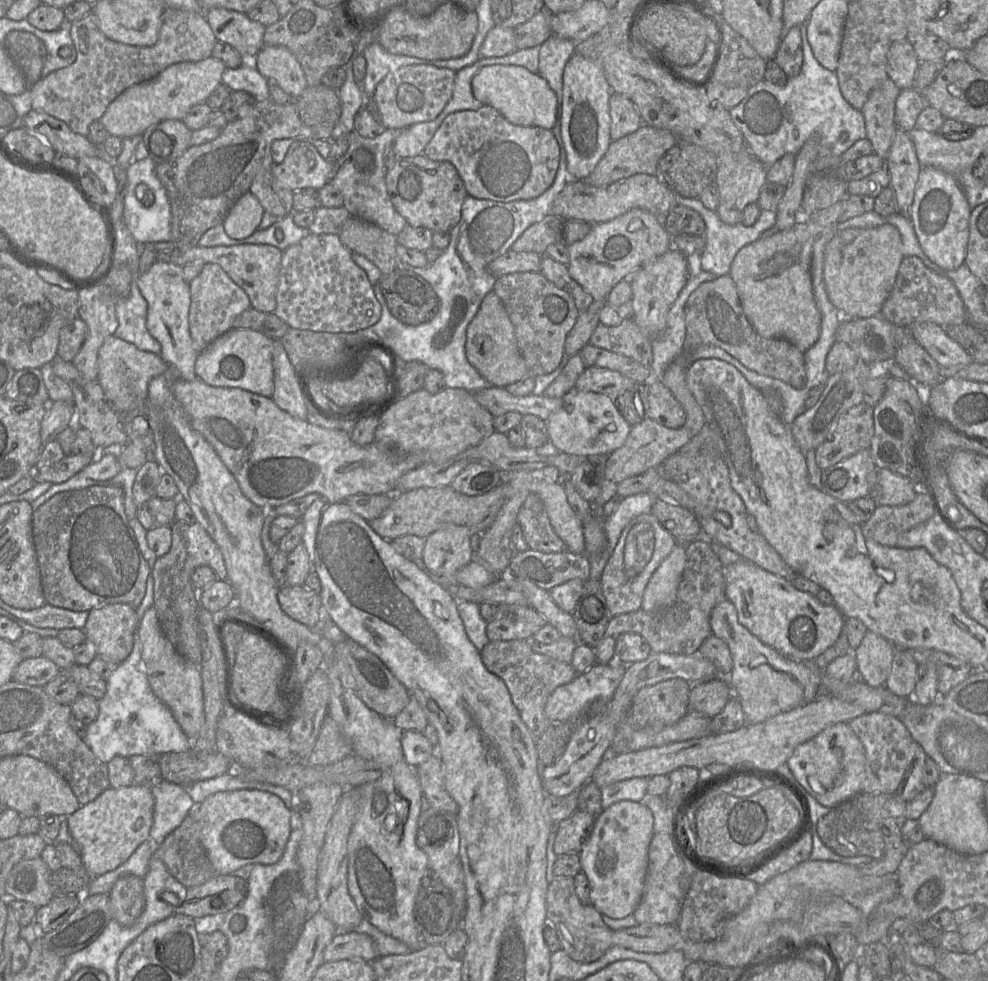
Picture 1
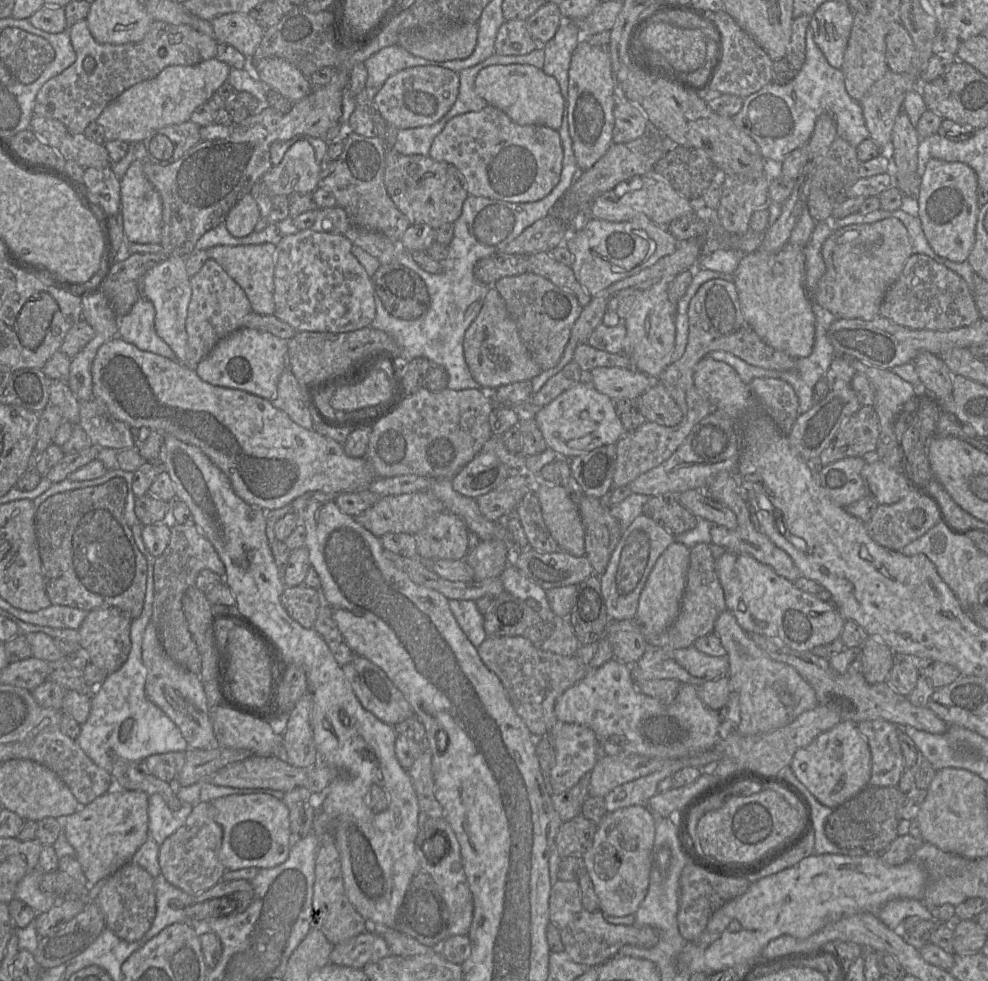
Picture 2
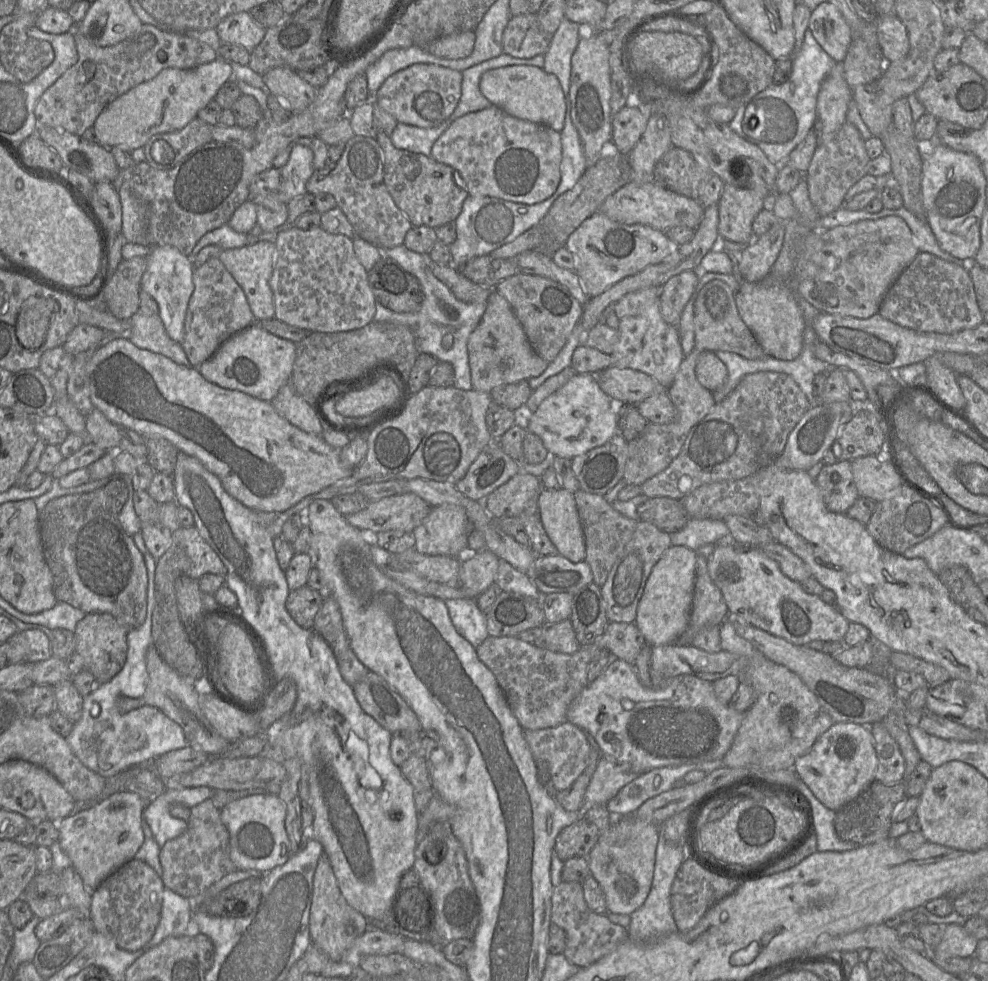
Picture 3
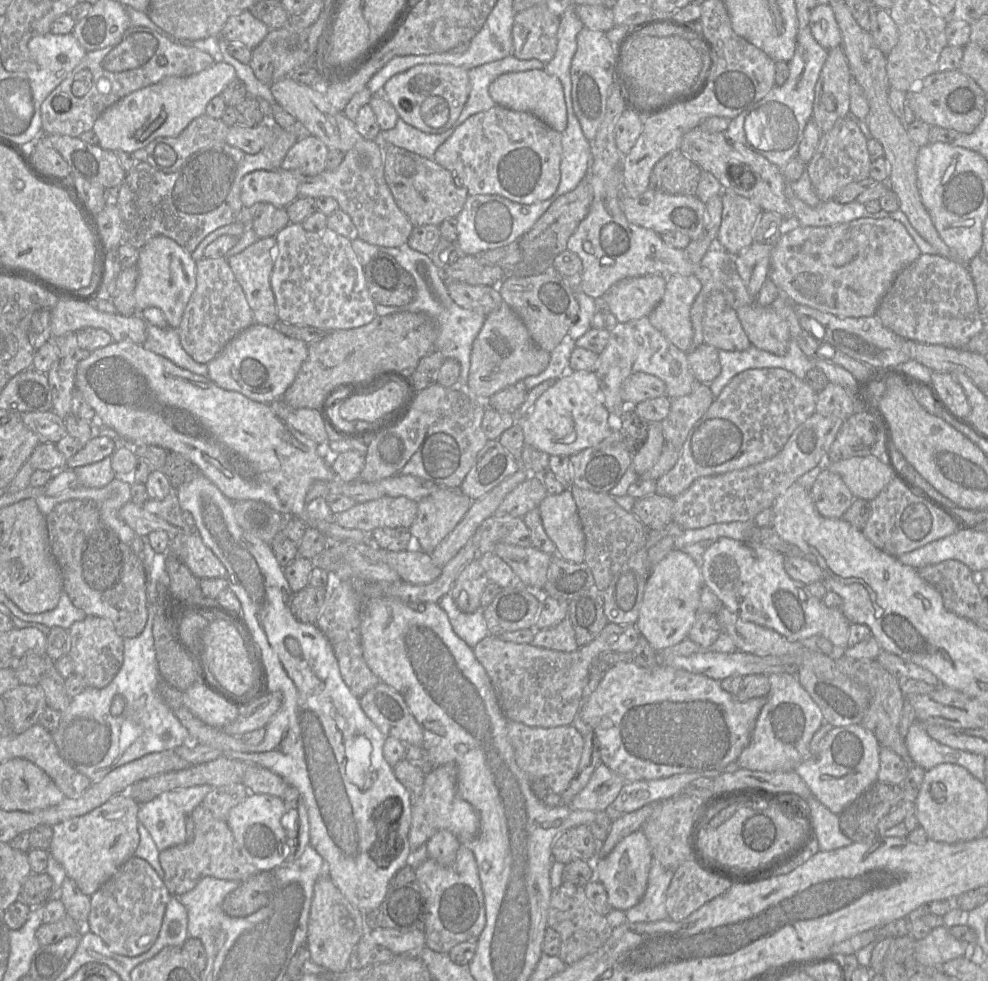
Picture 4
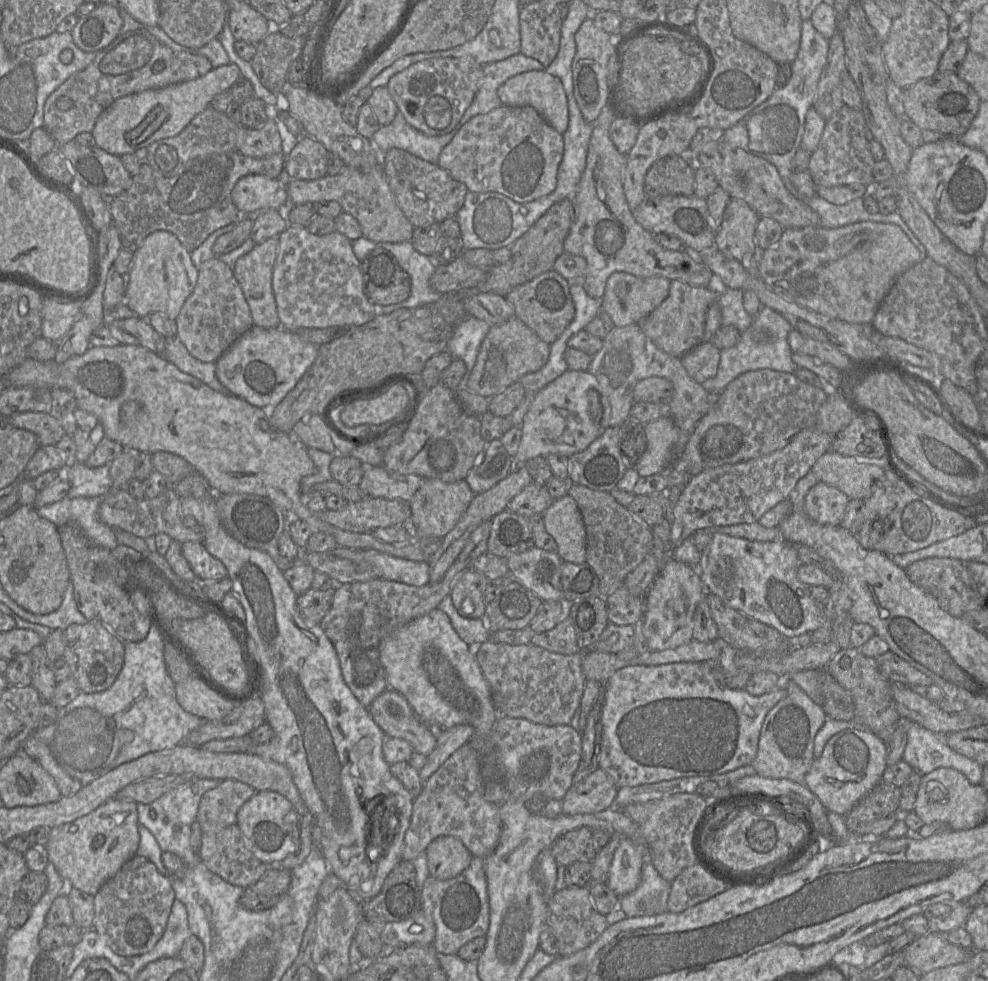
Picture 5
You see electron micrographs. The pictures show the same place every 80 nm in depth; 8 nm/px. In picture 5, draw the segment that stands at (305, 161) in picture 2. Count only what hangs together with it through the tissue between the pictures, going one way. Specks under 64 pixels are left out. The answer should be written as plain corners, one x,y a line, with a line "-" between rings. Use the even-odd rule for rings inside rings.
249,174
235,184
231,197
243,216
254,216
264,209
288,207
286,179
272,179
260,174

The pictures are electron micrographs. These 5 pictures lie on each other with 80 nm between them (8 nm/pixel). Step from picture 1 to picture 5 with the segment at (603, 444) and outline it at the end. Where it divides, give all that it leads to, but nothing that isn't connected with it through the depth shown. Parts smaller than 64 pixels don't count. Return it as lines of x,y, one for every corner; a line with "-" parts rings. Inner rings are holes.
566,370
555,380
540,389
534,396
528,411
520,425
521,441
517,453
512,457
511,472
517,470
534,457
546,457
549,454
561,454
567,457
586,449
605,429
600,426
602,403
592,396
589,402
589,390
600,394
597,378
587,371

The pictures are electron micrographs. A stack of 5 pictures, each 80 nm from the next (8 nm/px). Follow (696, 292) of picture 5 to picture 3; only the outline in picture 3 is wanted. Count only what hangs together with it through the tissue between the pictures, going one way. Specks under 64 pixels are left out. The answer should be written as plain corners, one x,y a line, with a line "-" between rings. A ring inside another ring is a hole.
694,270
672,276
660,289
660,311
668,324
678,328
681,314
692,296
699,277

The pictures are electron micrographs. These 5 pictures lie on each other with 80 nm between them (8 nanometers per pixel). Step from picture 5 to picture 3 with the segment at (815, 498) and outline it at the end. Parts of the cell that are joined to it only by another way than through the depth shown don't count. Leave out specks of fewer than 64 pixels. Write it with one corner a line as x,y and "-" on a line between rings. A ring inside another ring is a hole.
851,461
823,466
815,482
826,508
833,513
846,514
860,497
853,479

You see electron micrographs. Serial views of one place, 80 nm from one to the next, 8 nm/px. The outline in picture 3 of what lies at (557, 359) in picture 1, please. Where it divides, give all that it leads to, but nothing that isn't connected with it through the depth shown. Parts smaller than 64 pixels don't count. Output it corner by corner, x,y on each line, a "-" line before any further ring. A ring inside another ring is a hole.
517,273
493,289
509,302
533,350
548,363
553,361
580,322
584,306
565,286
540,275

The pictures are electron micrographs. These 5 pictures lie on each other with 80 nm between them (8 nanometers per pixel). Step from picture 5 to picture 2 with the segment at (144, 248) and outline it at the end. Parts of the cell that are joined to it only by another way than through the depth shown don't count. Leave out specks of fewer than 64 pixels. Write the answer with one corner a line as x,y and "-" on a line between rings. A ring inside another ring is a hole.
170,256
149,269
143,276
143,292
155,309
154,326
158,336
174,351
176,360
187,363
186,319
191,300
190,277
186,271
186,258

